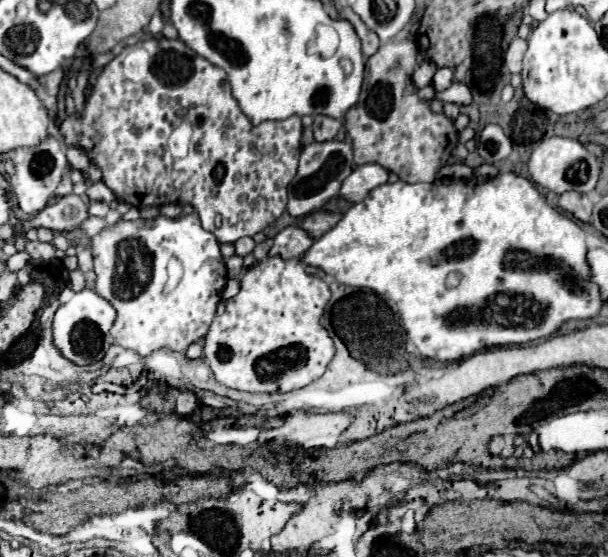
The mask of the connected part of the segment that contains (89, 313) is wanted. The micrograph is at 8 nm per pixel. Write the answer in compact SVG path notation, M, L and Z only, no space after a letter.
M86 288L72 296L70 302L62 304L52 322L52 344L60 350L60 354L70 360L76 366L88 366L94 362L100 362L110 348L110 328L116 320L116 310L106 302L102 296L98 296L94 290Z

